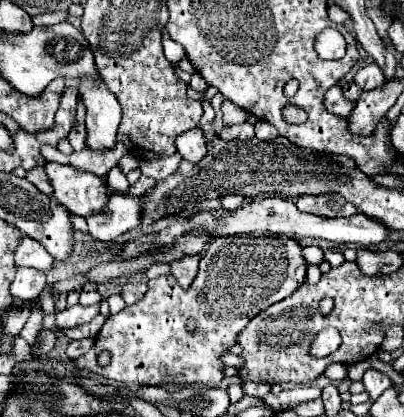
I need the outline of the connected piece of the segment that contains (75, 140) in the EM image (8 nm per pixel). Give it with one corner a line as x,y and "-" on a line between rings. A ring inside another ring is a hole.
76,123
76,125
72,127
70,135
68,135
68,141
70,141
70,145
72,145
74,149
86,149
86,147
88,147
88,145
86,145
86,137
88,137
88,133
86,133
84,123

